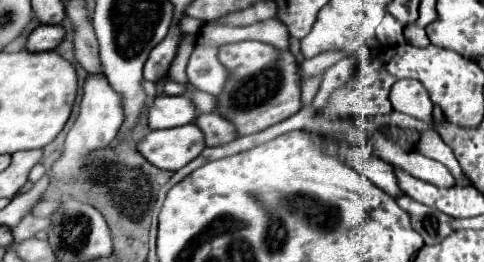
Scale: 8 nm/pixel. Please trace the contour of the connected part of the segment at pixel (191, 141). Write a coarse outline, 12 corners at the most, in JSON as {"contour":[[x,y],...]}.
{"contour":[[196,124],[152,130],[138,150],[162,170],[180,170],[202,150]]}

